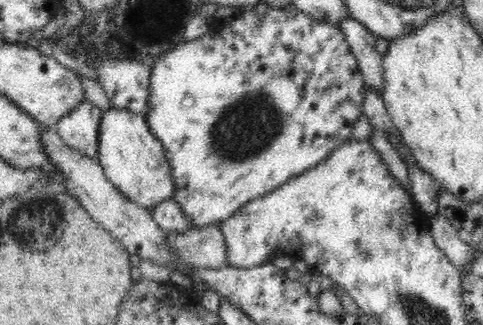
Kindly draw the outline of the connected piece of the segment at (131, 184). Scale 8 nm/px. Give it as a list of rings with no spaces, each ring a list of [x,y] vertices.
[[[110,108],[102,112],[98,135],[98,161],[106,178],[130,201],[152,209],[165,199],[176,195],[172,170],[164,158],[164,146],[150,132],[145,115]]]

